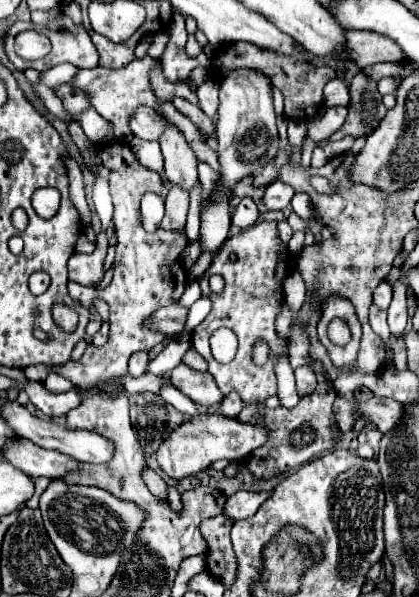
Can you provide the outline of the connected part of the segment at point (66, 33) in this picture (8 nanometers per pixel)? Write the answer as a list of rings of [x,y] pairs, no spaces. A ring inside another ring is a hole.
[[[64,17],[64,21],[66,23],[56,23],[54,27],[42,27],[46,37],[52,41],[52,51],[48,55],[48,63],[32,63],[32,67],[40,73],[62,61],[68,61],[80,69],[92,69],[98,65],[98,53],[88,31],[82,25],[74,25],[68,17]]]

